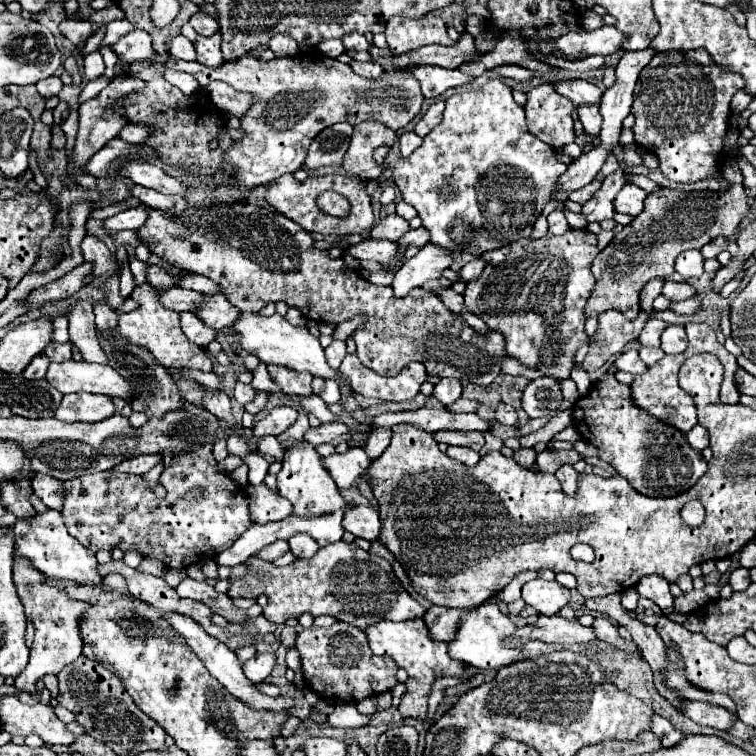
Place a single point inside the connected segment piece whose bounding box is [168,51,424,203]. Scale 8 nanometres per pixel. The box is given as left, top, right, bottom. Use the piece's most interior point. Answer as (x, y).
(296, 97)

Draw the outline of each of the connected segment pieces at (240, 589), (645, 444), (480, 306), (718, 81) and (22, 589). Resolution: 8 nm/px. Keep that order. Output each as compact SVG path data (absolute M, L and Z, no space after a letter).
M332 543L310 559L296 559L288 567L276 567L258 557L250 557L248 561L232 567L230 575L230 597L250 597L258 595L268 597L268 605L264 607L264 617L272 623L286 623L290 617L298 619L302 613L332 615L338 621L348 625L366 629L372 623L382 619L390 621L408 621L424 615L424 607L414 601L398 583L392 567L386 559L370 555L362 551L356 543Z
M604 373L588 395L576 401L572 423L580 435L598 449L598 457L610 463L620 477L646 497L676 497L688 491L706 473L702 453L686 443L686 435L634 407L630 401L630 385L616 381L612 373Z
M570 229L570 231L566 231L566 233L560 235L560 237L548 233L546 237L542 237L542 239L538 239L538 241L532 241L532 239L518 239L516 243L510 243L510 245L506 245L506 247L502 247L502 249L488 251L488 253L482 257L482 259L486 261L484 273L482 273L476 281L470 281L470 283L466 285L466 291L464 291L466 307L468 307L470 313L474 313L476 317L480 317L490 329L500 331L500 333L506 337L506 351L508 351L510 357L516 357L520 363L524 363L524 365L528 365L528 367L538 367L538 369L540 369L544 375L548 375L548 377L554 377L554 379L568 379L568 377L570 377L570 371L572 371L572 367L574 367L576 349L578 349L582 343L588 343L588 341L590 341L590 337L584 333L584 323L586 323L586 319L584 319L584 305L586 305L586 299L590 297L590 293L592 293L592 289L594 289L594 277L592 277L592 273L590 273L590 267L592 267L594 257L598 255L598 247L596 247L596 245L598 245L598 239L596 239L594 233L590 233L590 231L586 231L586 229L582 229L582 231Z
M706 49L694 51L666 51L654 55L654 59L640 71L636 89L632 115L636 123L632 127L636 145L642 145L646 151L654 153L660 159L660 171L674 183L696 183L710 177L722 177L722 167L718 167L718 159L724 149L724 137L730 129L730 101L736 91L744 87L742 75L734 71L722 71Z
M14 557L14 585L24 605L24 615L28 621L32 621L36 629L36 639L30 649L30 661L26 669L16 677L16 683L14 683L18 691L26 691L26 693L34 693L36 681L42 679L44 675L58 675L62 667L70 665L74 659L80 657L84 645L78 631L78 623L80 623L80 615L90 607L88 603L78 603L78 601L74 603L62 589L50 587L42 583L42 579L44 575L32 569L26 559Z

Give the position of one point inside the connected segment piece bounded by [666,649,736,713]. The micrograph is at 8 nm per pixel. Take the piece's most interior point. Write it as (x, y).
(675, 678)

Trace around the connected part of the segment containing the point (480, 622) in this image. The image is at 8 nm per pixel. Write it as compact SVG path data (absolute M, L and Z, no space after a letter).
M490 599L460 619L456 637L448 643L450 657L458 659L466 665L474 665L478 669L500 669L500 667L512 665L514 661L518 661L522 649L506 649L502 645L502 641L504 641L504 637L512 635L514 631L516 631L516 625L498 609L498 603L494 599Z

